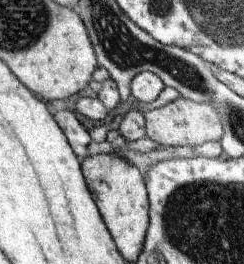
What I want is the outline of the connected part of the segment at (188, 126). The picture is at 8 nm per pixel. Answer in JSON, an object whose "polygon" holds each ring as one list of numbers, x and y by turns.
{"polygon":[[177,96,173,102,161,108,145,112,146,137,155,141,163,148,187,145,195,147,208,141,220,142,223,138,223,120,217,108,209,102,193,102,187,98]]}

